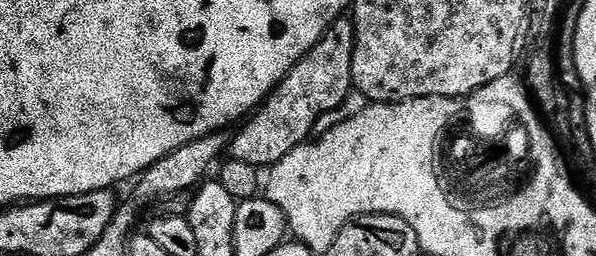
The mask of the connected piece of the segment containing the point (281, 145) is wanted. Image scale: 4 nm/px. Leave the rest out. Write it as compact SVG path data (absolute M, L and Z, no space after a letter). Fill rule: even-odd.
M340 17L301 57L299 64L285 76L261 106L246 120L245 126L230 140L230 156L260 169L269 169L312 138L318 118L346 101L353 90L353 49L355 24L350 18Z

